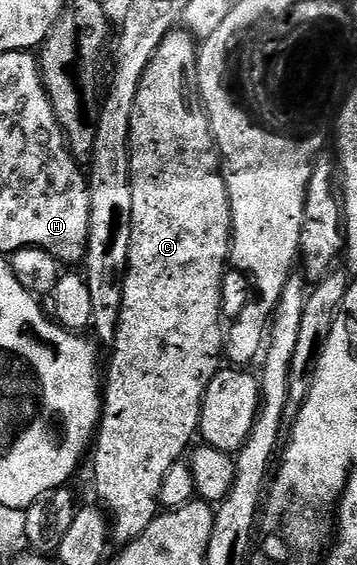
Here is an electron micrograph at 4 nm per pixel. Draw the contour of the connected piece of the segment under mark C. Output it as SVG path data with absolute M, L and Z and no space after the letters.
M172 29L161 41L160 47L153 53L151 60L148 63L148 67L145 69L143 76L141 77L140 87L137 89L136 104L133 105L132 121L131 121L131 137L130 137L130 153L131 153L131 191L132 191L132 215L131 215L131 239L128 242L128 255L125 270L121 275L121 290L122 299L120 301L120 313L119 323L116 325L116 337L113 346L110 348L111 351L111 364L105 367L105 385L107 381L107 388L105 386L101 391L101 418L99 420L99 426L97 428L97 438L93 443L93 455L95 451L95 491L99 494L98 502L102 504L104 508L109 512L109 527L113 532L113 539L119 542L119 545L126 545L132 543L132 541L141 533L145 533L145 529L153 520L155 520L157 512L160 510L159 493L161 491L162 482L165 481L167 474L174 472L177 465L175 462L184 455L185 452L192 446L191 438L196 438L199 430L199 414L201 413L201 405L203 404L203 394L205 389L209 385L209 381L215 375L215 372L220 370L221 363L219 363L219 355L221 359L221 352L225 347L225 335L221 330L219 331L219 306L223 303L223 295L219 292L219 286L223 283L223 266L226 268L229 263L229 252L231 250L231 206L227 200L227 186L223 181L223 172L221 170L221 160L218 151L215 150L215 138L211 136L211 130L209 129L209 121L207 120L207 114L203 108L203 102L199 100L199 89L195 85L195 78L197 77L197 57L199 56L197 50L196 40L193 38L190 31L186 29Z

